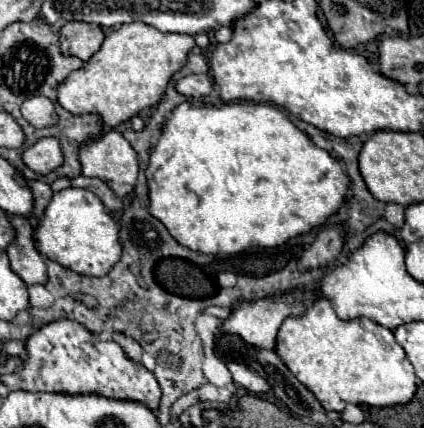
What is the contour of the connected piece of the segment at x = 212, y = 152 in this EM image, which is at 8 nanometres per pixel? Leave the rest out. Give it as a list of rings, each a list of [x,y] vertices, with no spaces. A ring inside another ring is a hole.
[[[181,102],[173,114],[167,120],[167,132],[161,134],[159,142],[151,148],[149,152],[149,166],[145,170],[147,176],[147,186],[149,186],[149,214],[155,216],[165,224],[169,234],[183,246],[200,252],[201,254],[237,254],[253,246],[261,248],[273,248],[285,244],[289,238],[307,234],[311,228],[325,224],[331,214],[335,214],[347,194],[349,188],[349,178],[345,176],[341,164],[325,150],[317,148],[307,134],[297,130],[291,120],[277,108],[269,104],[253,104],[253,102],[233,102],[233,104],[205,104],[205,106],[195,106],[193,102]]]

